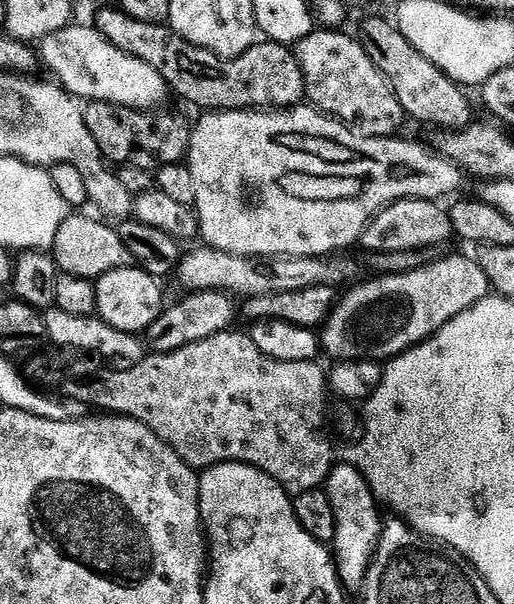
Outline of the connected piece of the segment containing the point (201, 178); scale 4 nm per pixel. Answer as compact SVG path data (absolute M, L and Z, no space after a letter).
M303 104L293 108L251 108L249 110L220 110L206 112L203 118L193 123L188 151L188 165L196 188L196 207L200 226L200 238L205 245L220 252L232 252L245 258L256 258L264 254L287 254L288 256L334 256L346 252L350 245L357 243L366 231L366 225L386 206L400 201L401 198L428 198L442 200L445 194L454 194L462 186L463 171L455 162L449 162L441 154L432 152L429 145L421 146L418 142L405 142L402 136L389 138L371 138L351 128L345 122L322 113L321 110Z

